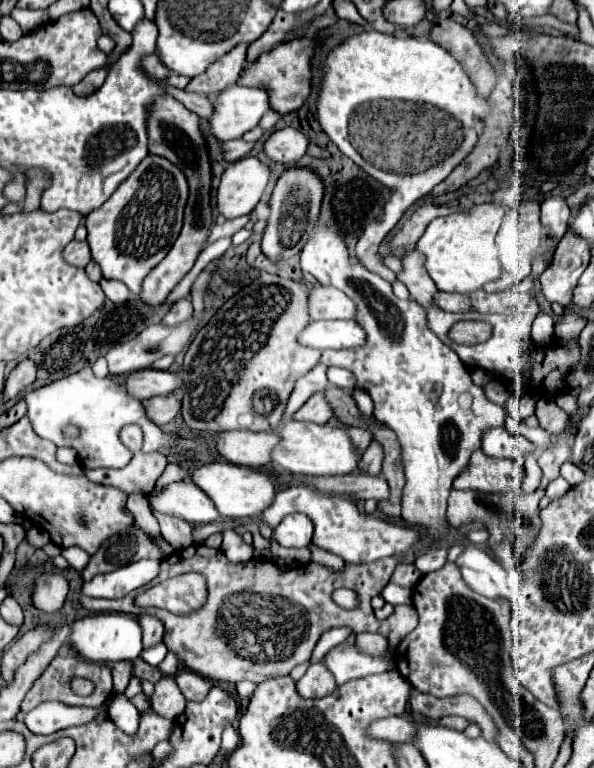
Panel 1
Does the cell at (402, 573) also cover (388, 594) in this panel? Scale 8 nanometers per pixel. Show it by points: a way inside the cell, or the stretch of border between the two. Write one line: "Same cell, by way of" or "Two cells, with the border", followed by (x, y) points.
Two cells, with the border (389, 582), (413, 590)

